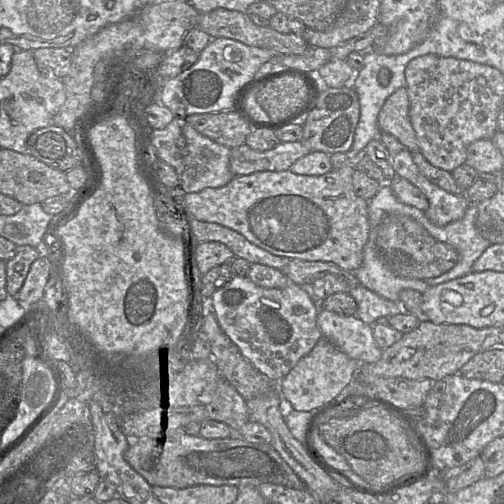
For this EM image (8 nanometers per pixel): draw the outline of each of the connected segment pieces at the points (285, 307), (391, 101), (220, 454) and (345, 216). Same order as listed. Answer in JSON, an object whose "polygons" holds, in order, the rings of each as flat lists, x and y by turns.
{"polygons":[[[236,275,228,285,213,293,212,305,221,330,238,346,242,355,274,383,279,383,322,338,317,325,319,305,295,283,289,283,284,288,264,288,254,284,247,276]],[[406,87,391,94,378,114,381,132,396,137,410,152,420,152,416,133,409,117,410,101]],[[182,432,162,437,140,437,138,440,129,440,124,458,151,487,178,489,195,485,258,487,262,483,271,483,296,490,307,489,305,483,272,445,250,443,237,434,221,439,205,439]],[[350,155,350,163,319,176,300,175,290,170,234,176,223,187,186,193,184,205,181,206,188,217,235,230,271,254,306,261,332,262,343,270,354,272,363,262,364,246,370,232,368,201,356,195,352,184,355,170]]]}

